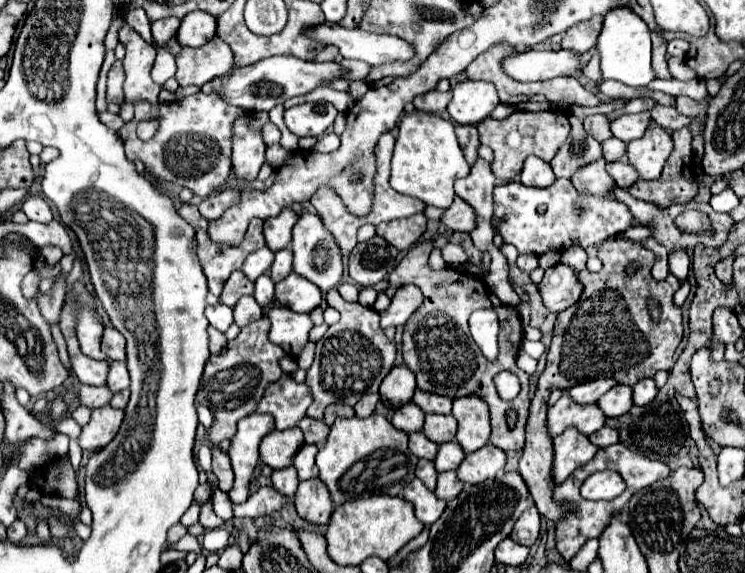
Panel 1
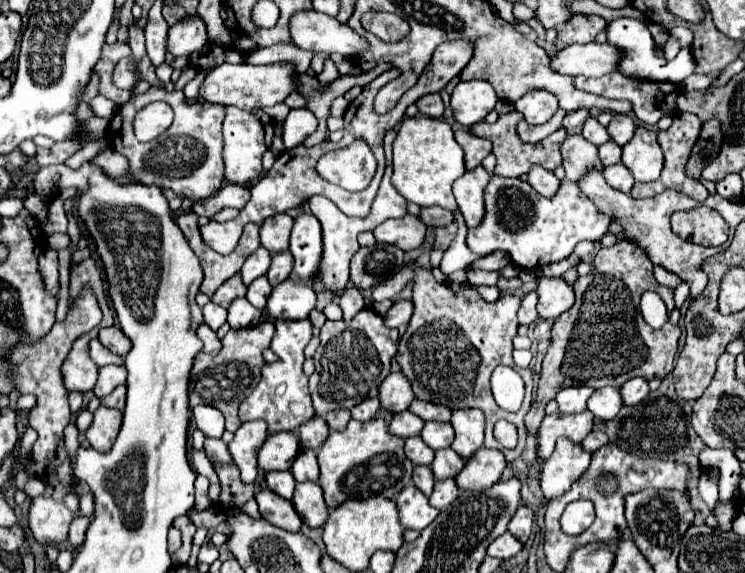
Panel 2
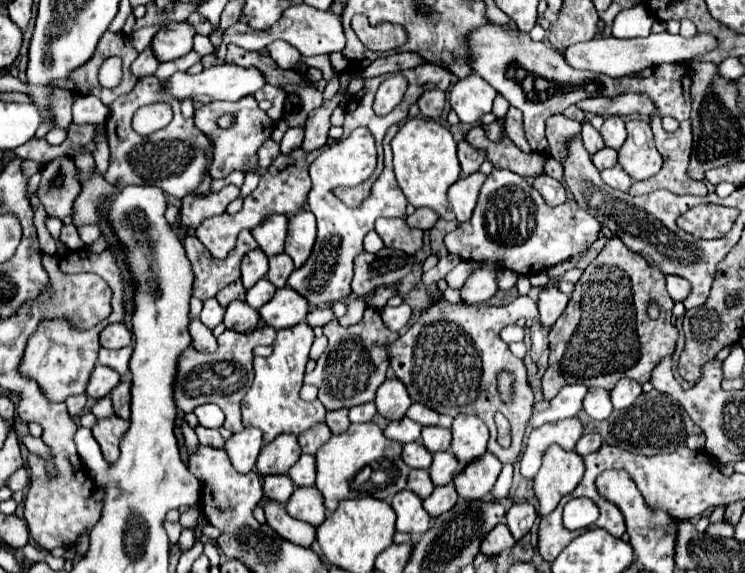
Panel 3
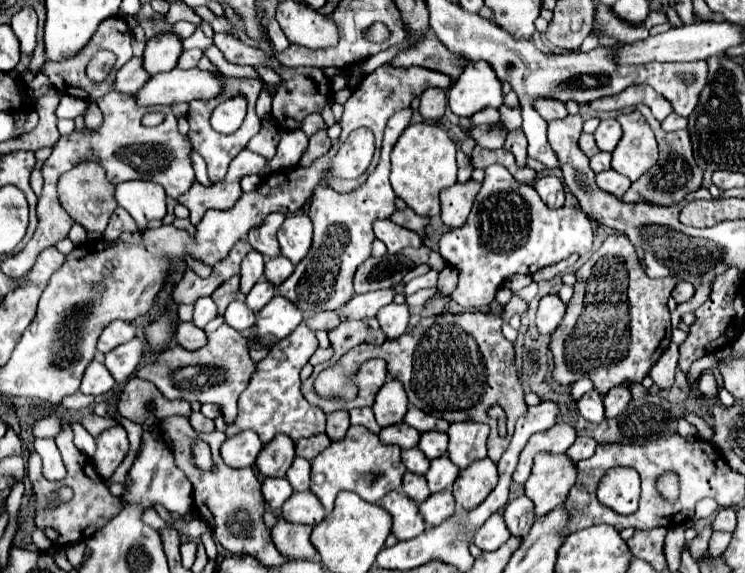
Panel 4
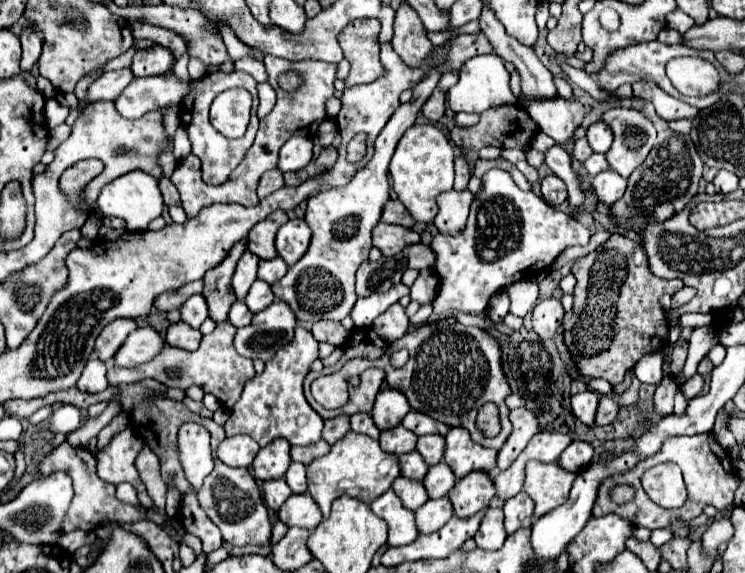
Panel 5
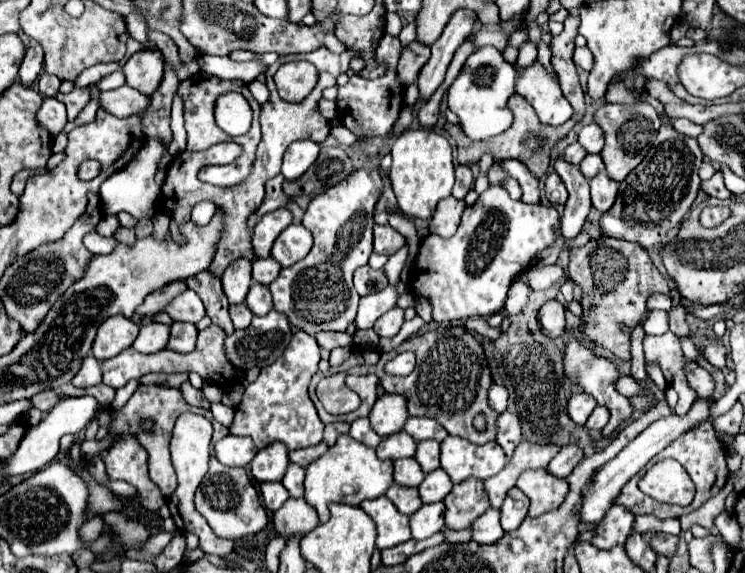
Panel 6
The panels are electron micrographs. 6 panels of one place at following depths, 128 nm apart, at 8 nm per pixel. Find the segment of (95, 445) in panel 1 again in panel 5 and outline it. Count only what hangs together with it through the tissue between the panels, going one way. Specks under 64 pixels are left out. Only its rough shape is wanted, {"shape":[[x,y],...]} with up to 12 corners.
{"shape":[[134,428],[116,434],[96,454],[98,476],[130,482],[152,506],[134,460],[144,440]]}

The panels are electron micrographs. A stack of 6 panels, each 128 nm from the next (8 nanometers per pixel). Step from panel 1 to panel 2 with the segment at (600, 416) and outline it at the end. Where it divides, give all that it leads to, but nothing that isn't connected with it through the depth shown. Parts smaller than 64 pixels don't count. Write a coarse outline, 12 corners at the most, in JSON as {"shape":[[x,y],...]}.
{"shape":[[592,412],[546,416],[536,456],[546,460],[560,436],[582,442],[594,426]]}

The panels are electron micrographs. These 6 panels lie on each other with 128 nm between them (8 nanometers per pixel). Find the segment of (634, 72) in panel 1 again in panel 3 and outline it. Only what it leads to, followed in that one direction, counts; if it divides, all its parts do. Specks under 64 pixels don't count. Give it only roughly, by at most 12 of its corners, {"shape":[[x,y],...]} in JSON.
{"shape":[[646,4],[618,12],[616,38],[648,36],[654,20]]}

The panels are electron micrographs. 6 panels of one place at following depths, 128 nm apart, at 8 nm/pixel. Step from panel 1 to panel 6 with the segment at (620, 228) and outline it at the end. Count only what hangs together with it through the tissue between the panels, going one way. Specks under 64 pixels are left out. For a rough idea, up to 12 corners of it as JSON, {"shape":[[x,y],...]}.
{"shape":[[490,186],[422,240],[410,290],[436,322],[492,316],[556,240],[552,206]]}

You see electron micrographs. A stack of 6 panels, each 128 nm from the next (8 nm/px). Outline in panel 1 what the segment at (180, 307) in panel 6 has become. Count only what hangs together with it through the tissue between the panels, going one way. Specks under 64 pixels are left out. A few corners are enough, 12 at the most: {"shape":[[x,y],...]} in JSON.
{"shape":[[206,306],[208,322],[220,332],[232,324],[232,308]]}

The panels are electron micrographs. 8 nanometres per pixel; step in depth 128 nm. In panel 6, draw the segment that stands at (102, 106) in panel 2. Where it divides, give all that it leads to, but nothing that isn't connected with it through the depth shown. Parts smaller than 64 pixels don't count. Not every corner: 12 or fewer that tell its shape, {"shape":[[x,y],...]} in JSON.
{"shape":[[44,98],[36,122],[52,136],[66,126],[66,108],[56,98]]}

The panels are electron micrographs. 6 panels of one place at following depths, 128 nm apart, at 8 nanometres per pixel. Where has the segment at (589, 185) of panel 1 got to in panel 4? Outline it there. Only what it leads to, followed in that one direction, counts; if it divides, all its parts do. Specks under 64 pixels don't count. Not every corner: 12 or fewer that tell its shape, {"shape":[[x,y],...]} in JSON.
{"shape":[[534,98],[532,106],[544,120],[564,118],[564,102]]}

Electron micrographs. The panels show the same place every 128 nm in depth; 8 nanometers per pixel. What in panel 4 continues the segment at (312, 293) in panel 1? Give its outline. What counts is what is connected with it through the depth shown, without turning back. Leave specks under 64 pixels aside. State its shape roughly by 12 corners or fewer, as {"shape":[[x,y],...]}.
{"shape":[[274,296],[256,312],[248,350],[272,348],[302,322],[302,312]]}

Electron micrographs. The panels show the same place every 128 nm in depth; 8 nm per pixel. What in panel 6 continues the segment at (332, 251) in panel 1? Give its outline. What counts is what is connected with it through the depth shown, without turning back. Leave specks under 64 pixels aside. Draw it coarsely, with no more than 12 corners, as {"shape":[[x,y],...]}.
{"shape":[[290,224],[274,242],[272,258],[282,266],[302,260],[312,234]]}

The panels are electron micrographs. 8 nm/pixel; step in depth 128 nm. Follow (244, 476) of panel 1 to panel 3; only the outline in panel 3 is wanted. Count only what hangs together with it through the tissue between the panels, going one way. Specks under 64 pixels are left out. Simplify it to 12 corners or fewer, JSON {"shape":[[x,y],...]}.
{"shape":[[244,428],[226,450],[244,474],[254,468],[262,444],[258,428]]}

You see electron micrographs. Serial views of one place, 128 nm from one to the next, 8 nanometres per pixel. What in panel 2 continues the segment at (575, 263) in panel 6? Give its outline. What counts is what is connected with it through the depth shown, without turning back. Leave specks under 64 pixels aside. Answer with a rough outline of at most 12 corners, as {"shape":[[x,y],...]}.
{"shape":[[602,246],[552,326],[534,434],[566,386],[620,388],[674,368],[680,326],[638,308],[656,282],[644,250]]}

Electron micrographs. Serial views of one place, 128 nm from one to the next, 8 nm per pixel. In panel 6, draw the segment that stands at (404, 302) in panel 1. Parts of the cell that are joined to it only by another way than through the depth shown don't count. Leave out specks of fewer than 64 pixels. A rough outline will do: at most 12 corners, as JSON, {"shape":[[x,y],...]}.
{"shape":[[396,306],[374,330],[378,336],[396,336],[404,324],[404,310]]}

